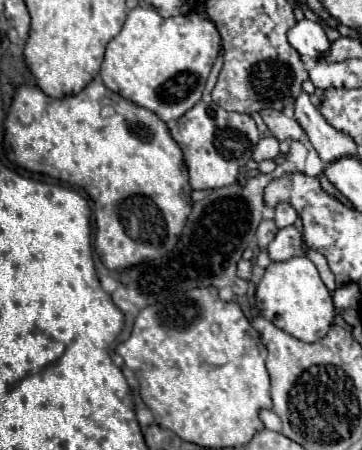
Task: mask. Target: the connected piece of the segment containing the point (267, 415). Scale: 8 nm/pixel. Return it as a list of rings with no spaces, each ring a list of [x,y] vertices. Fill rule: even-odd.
[[[267,408],[259,410],[259,418],[263,420],[265,428],[275,430],[275,432],[279,432],[279,430],[281,430],[281,420],[279,420],[279,416],[277,416],[273,410],[267,410]]]

